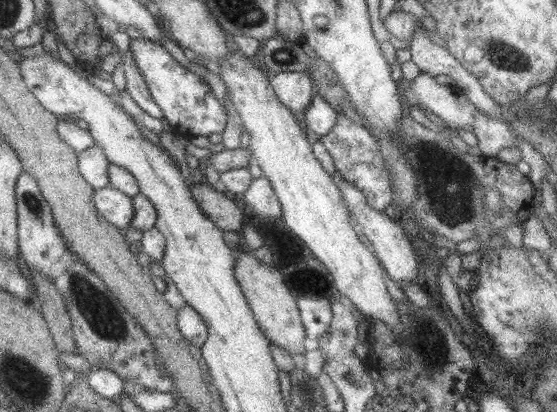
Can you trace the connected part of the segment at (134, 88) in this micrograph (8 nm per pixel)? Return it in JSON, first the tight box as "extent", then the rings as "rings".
{"extent":[123,52,162,119],"rings":[[[130,52],[123,55],[123,74],[125,74],[126,84],[124,91],[130,96],[130,99],[139,107],[144,110],[149,116],[159,119],[162,117],[162,110],[155,104],[151,98],[141,73],[133,61]]]}

